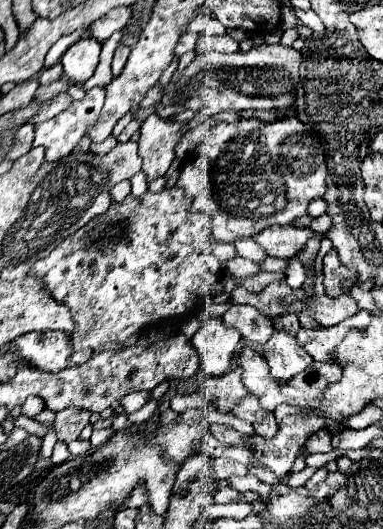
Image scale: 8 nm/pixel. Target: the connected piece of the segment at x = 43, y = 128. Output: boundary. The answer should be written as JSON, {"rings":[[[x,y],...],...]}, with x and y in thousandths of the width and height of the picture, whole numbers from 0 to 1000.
{"rings":[[[243,164],[222,176],[217,187],[206,191],[185,191],[180,206],[149,214],[138,225],[107,229],[91,236],[91,263],[86,263],[86,278],[117,278],[117,301],[123,304],[154,304],[164,297],[175,297],[201,270],[232,255],[232,244],[248,240],[248,225],[258,221],[258,210],[269,202],[269,187],[274,187],[274,164]]]}

